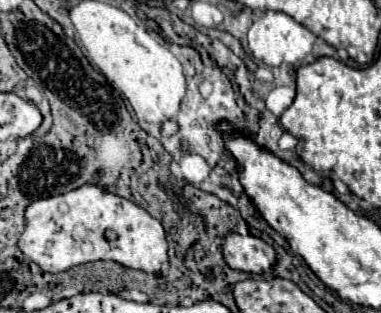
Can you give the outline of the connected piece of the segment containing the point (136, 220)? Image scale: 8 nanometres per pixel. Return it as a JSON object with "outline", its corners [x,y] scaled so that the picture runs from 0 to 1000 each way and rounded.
{"outline":[[[218,591],[171,623],[97,636],[71,661],[66,700],[71,700],[71,725],[50,757],[50,796],[60,802],[66,821],[76,821],[123,872],[176,866],[186,853],[202,853],[234,834],[302,834],[339,859],[423,879],[423,853],[438,840],[438,764],[433,764],[433,738],[423,712],[402,700],[365,655],[312,623],[281,617],[249,591]]]}

